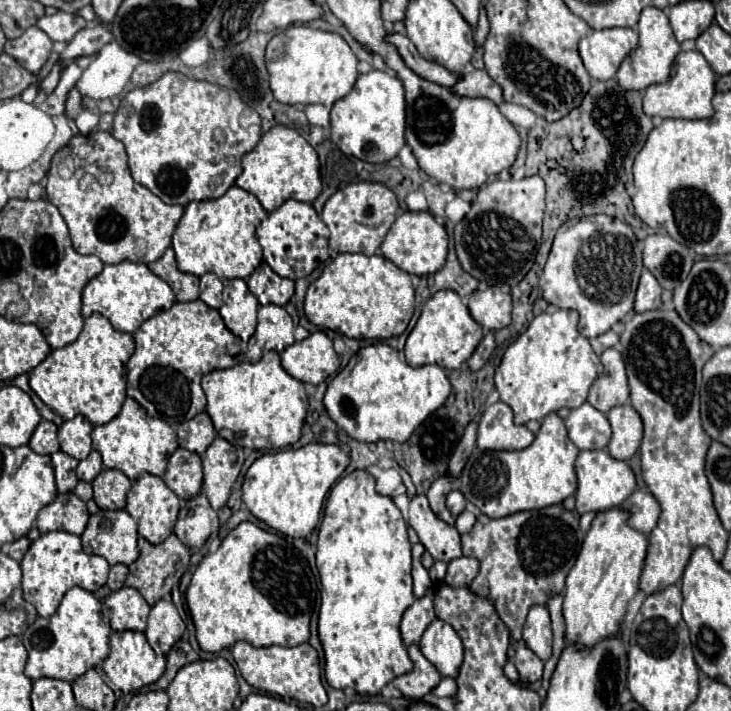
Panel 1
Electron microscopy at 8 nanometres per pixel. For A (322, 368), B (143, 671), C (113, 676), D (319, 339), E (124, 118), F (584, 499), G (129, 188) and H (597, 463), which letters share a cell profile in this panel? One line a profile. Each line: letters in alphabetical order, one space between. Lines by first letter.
A D
B C
E
F H
G

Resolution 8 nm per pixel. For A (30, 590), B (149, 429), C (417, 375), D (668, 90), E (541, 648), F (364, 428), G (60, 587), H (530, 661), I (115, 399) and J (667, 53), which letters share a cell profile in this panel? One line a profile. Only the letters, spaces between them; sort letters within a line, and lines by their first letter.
A G
B
C F
D
E
H
I
J

